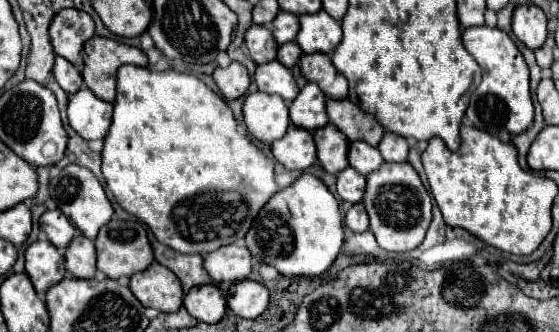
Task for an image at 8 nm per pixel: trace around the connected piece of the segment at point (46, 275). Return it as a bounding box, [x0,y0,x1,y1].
[26,241,64,297]

